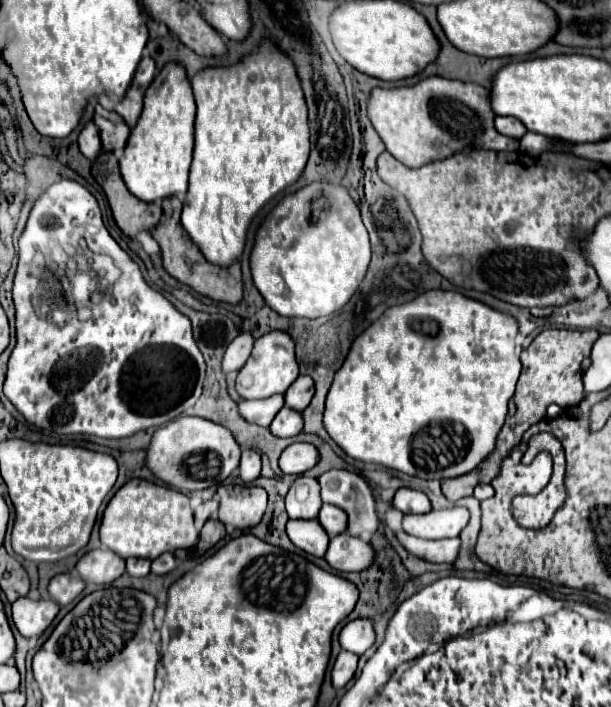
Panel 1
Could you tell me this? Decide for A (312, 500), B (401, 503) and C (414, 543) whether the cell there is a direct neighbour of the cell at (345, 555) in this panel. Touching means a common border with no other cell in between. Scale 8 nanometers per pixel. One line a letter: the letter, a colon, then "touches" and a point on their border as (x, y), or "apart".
A: apart
B: apart
C: apart

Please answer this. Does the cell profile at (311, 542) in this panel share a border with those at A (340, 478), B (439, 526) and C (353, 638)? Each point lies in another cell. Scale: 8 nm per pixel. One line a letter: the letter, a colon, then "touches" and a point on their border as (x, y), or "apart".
A: apart
B: apart
C: apart

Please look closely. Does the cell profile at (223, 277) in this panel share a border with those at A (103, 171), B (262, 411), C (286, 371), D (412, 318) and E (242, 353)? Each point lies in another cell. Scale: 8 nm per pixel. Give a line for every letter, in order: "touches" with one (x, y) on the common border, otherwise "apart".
A: touches (160, 218)
B: apart
C: apart
D: apart
E: apart

